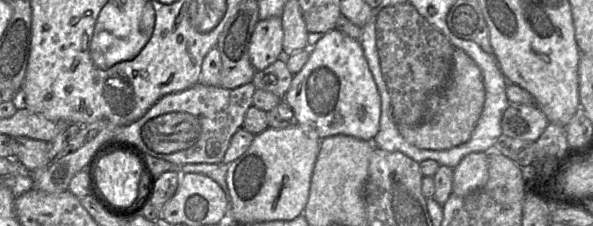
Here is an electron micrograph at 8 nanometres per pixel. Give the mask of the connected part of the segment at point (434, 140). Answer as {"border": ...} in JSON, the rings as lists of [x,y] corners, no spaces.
{"border":[[[455,48],[448,85],[428,98],[428,120],[417,126],[397,124],[400,134],[420,149],[447,150],[466,143],[482,114],[486,92],[483,75],[475,61],[462,49]]]}

